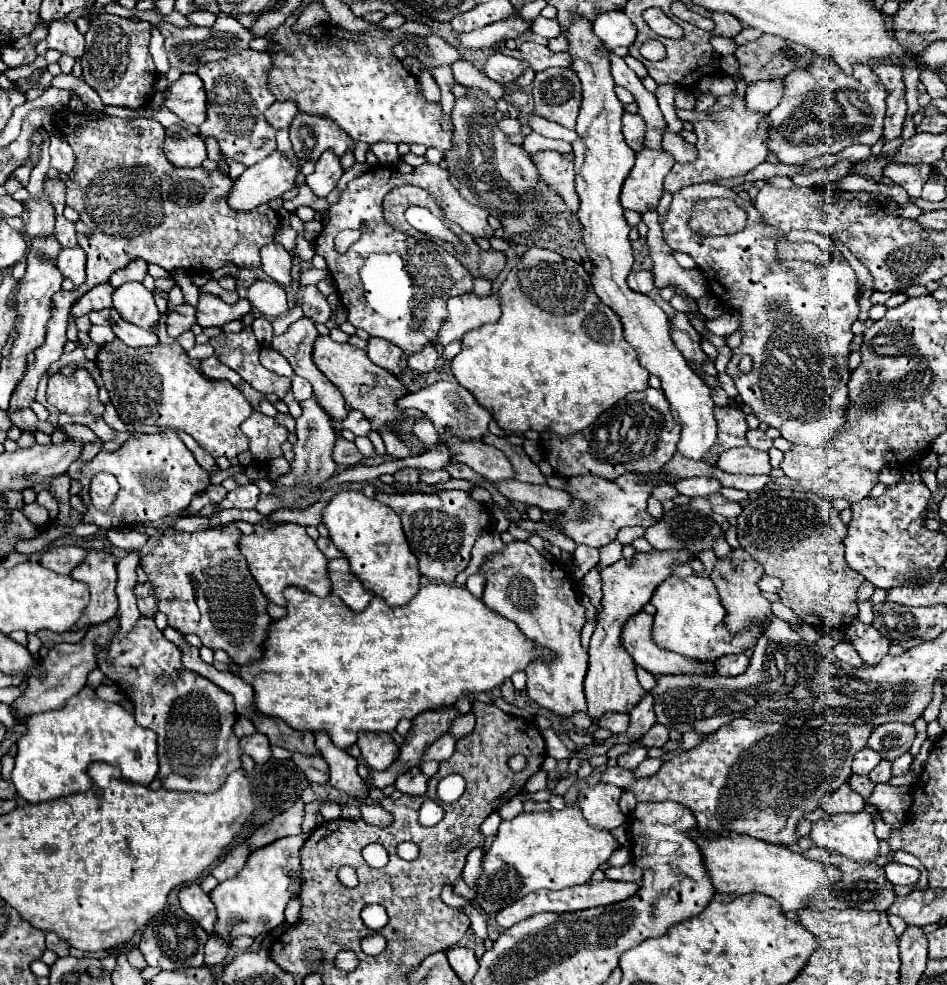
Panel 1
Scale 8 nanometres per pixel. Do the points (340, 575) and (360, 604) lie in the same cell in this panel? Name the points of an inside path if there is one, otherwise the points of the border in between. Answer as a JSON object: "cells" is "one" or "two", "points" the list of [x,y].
{"cells":"one","points":[[349,588]]}

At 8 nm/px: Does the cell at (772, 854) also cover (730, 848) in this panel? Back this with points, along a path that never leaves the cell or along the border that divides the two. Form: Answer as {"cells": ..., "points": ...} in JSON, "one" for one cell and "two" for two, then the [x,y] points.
{"cells":"one","points":[[751,848]]}

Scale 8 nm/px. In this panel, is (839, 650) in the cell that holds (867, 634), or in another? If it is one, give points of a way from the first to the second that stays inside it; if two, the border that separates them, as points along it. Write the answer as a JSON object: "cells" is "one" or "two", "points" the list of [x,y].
{"cells":"two","points":[[846,639],[848,639],[853,644],[853,647],[855,647],[857,653],[861,656],[861,659],[863,659],[864,663]]}

